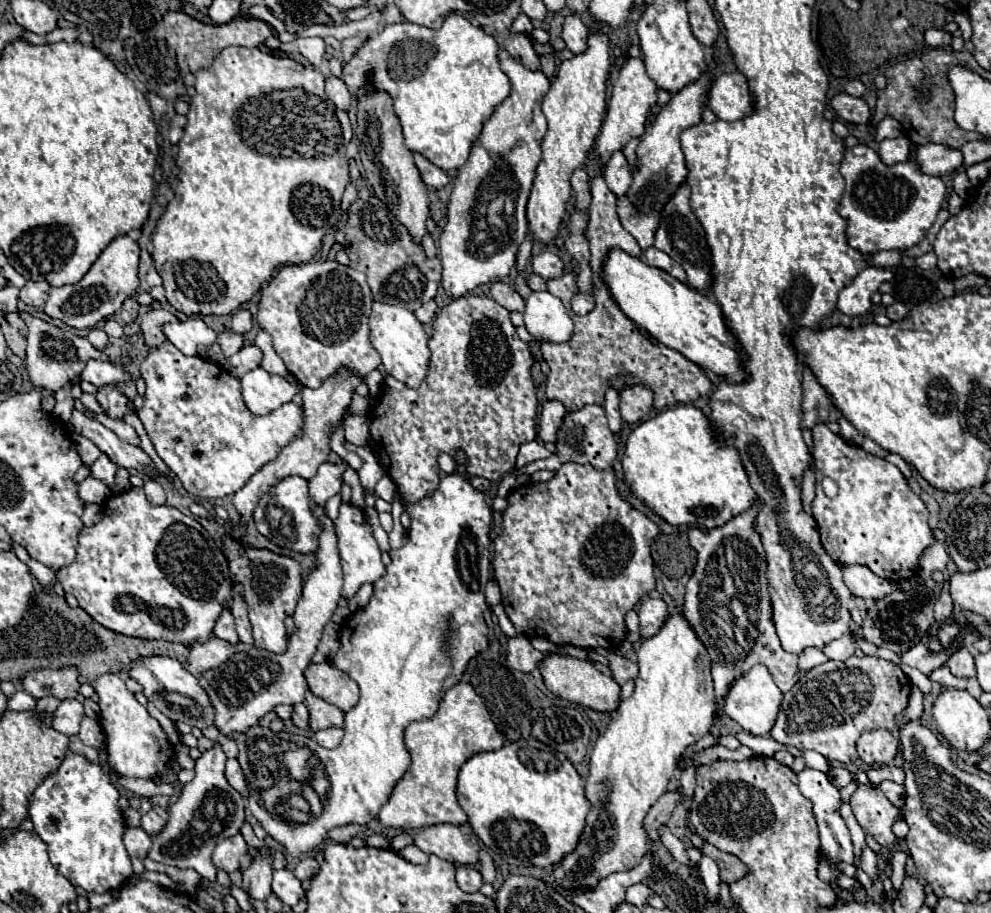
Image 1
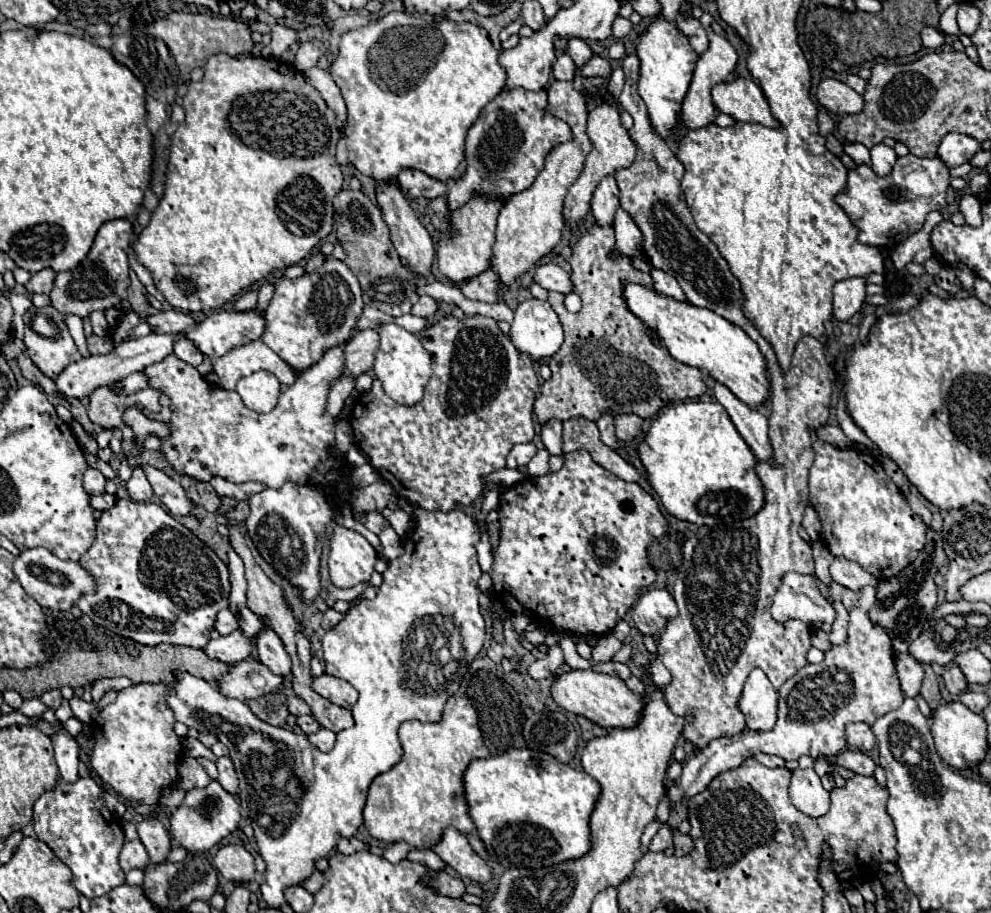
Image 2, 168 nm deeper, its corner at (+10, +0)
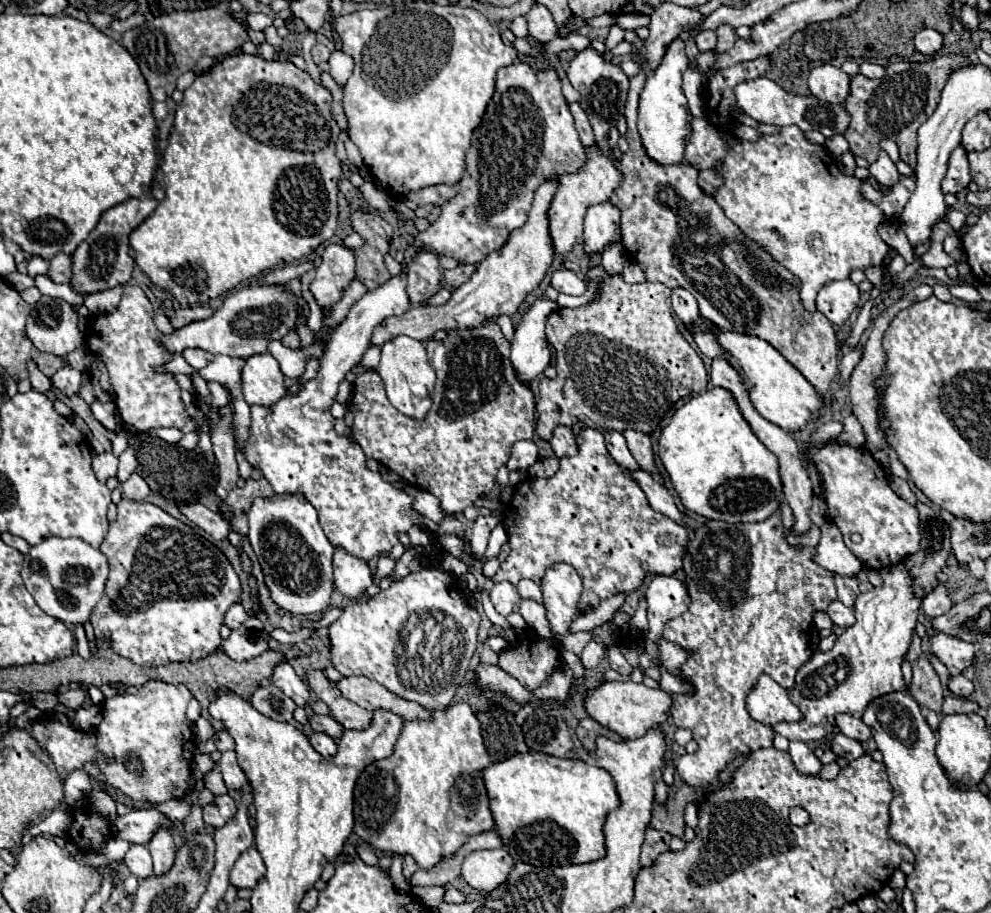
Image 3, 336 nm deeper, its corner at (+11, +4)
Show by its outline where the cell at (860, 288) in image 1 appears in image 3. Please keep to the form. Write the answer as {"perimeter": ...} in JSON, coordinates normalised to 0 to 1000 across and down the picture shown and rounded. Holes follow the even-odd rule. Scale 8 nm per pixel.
{"perimeter":[[[839,307],[824,324],[824,340],[832,344],[839,355],[851,357],[865,337],[867,315],[859,307]]]}

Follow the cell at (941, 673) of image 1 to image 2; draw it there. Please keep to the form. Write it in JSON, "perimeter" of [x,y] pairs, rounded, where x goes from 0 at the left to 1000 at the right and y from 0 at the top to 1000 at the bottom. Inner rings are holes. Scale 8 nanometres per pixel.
{"perimeter":[[[904,714],[904,732],[906,732],[906,740],[910,747],[910,756],[914,758],[914,762],[924,762],[920,758],[928,756],[930,745],[932,745],[932,729],[928,725],[924,725],[918,716],[910,716]]]}

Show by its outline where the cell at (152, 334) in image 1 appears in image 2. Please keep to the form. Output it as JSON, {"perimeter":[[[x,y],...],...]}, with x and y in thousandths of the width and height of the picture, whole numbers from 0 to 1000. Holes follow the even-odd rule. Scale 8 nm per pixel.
{"perimeter":[[[180,340],[151,344],[151,346],[147,346],[147,353],[151,355],[153,364],[157,364],[157,366],[180,366],[180,364],[190,364],[190,361],[198,359],[196,348],[186,342],[180,342]]]}

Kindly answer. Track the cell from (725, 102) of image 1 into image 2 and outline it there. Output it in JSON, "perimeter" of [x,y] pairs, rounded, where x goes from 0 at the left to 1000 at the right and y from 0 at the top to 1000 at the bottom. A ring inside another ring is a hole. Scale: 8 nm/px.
{"perimeter":[[[737,85],[718,96],[718,110],[725,123],[739,127],[745,134],[765,134],[771,138],[785,138],[779,129],[775,112],[761,88]]]}

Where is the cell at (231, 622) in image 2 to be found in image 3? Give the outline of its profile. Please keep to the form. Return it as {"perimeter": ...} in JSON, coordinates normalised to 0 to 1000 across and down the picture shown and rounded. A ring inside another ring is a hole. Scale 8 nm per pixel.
{"perimeter":[[[237,662],[237,664],[231,666],[231,670],[229,670],[229,675],[227,675],[227,683],[229,683],[233,690],[237,690],[237,688],[241,688],[249,677],[251,677],[251,673],[247,670],[247,666],[245,666],[243,662]]]}

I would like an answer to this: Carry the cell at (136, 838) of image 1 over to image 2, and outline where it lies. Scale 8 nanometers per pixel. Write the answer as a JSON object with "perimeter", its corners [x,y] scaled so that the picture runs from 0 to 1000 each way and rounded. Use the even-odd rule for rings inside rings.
{"perimeter":[[[131,920],[121,931],[121,949],[123,953],[141,951],[145,953],[149,946],[149,933],[141,920]]]}

